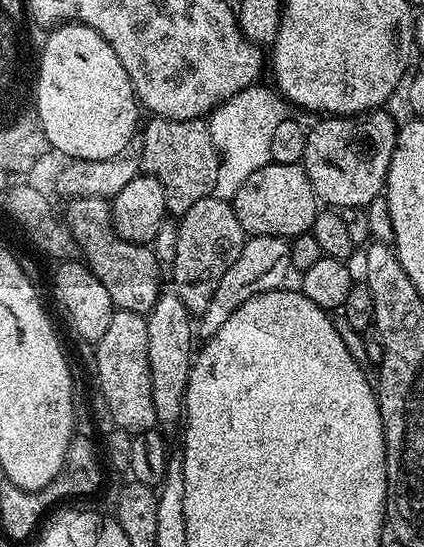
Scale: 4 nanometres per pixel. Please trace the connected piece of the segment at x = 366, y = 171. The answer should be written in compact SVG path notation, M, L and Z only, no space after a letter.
M370 111L368 113L355 113L351 117L338 117L336 115L325 115L320 118L321 121L314 129L310 128L305 134L305 159L304 167L305 173L311 179L311 187L317 193L318 198L326 206L340 207L346 209L347 207L367 207L374 199L382 196L385 180L387 179L387 171L389 170L389 164L391 163L391 155L395 151L395 143L397 142L397 131L399 128L398 122L393 122L393 117L386 111Z

